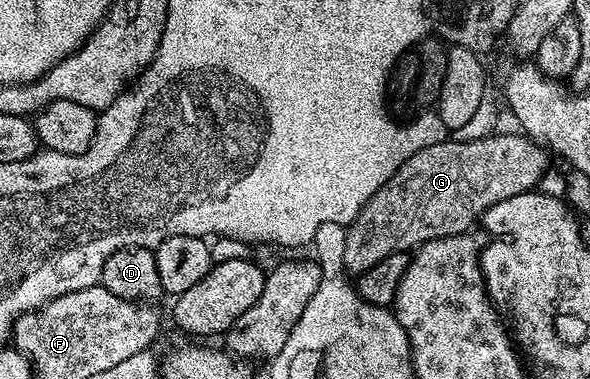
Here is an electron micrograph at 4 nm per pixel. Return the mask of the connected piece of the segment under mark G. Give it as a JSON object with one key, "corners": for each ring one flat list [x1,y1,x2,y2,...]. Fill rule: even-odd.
{"corners":[[494,133,487,135,479,140,457,140,454,137,439,145,431,145,427,149,423,149,419,153,415,153,415,157,411,157,401,166,394,175,386,181,379,189,379,193,375,193,367,201,367,205,363,205,363,209,357,215,354,223,348,224,347,227,347,249,343,252,343,261,345,262,345,271,351,273,365,272,373,265,379,264,385,257,391,254,399,254,401,252,412,252,414,249,426,243,429,239,442,239,443,237,451,237,452,235,464,235,470,230,469,227,473,222,480,220,487,209,491,209,491,205,499,205,499,201,507,201,507,197,515,197,516,194,522,194,525,191,532,191,540,184,545,176,545,172,550,170,551,158,550,152,546,150,542,144,535,142,524,133,516,133,517,135,500,135]]}

